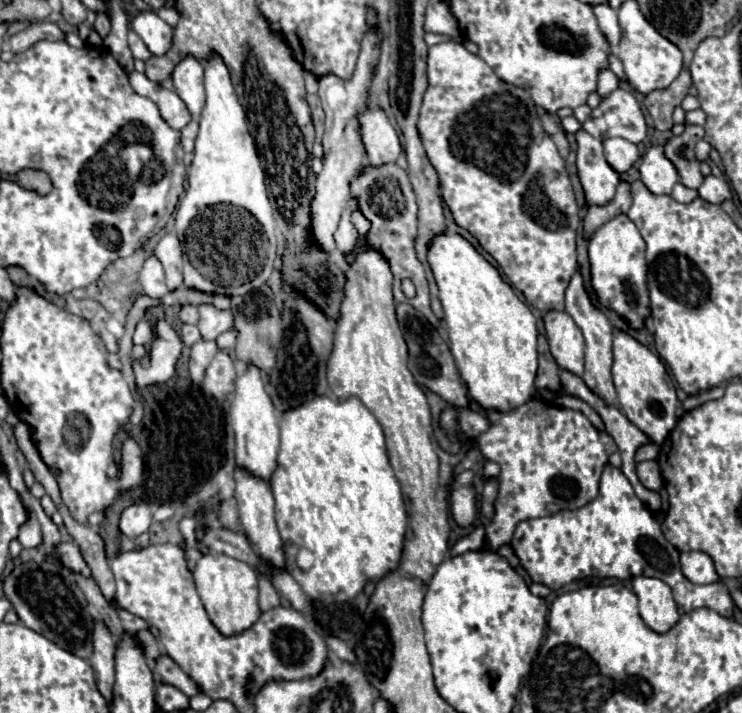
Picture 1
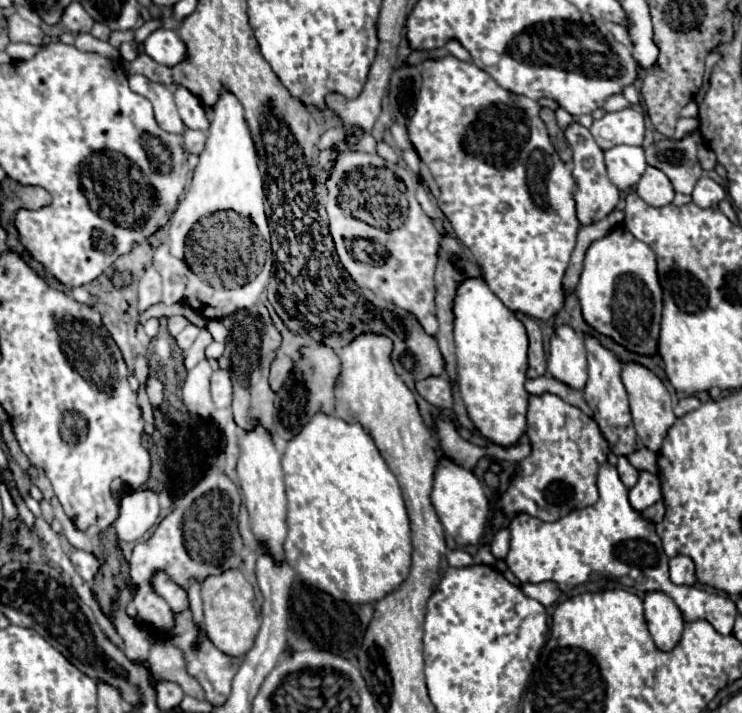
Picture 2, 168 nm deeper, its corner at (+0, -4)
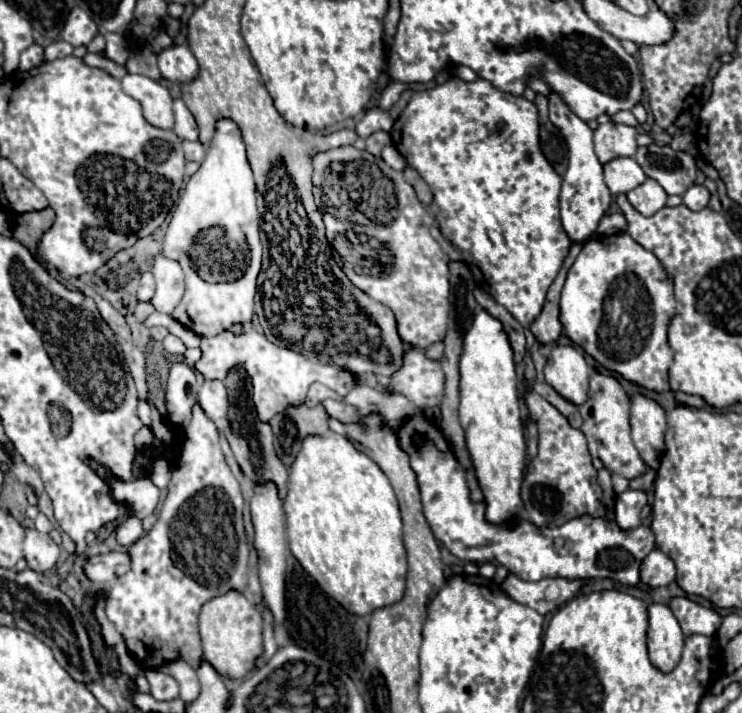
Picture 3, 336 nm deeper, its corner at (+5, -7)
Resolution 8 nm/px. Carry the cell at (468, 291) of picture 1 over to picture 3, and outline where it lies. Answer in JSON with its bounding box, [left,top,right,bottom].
[459,309,525,523]

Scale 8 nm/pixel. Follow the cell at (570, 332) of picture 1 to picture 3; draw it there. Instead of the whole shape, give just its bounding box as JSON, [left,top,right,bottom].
[545,345,589,405]

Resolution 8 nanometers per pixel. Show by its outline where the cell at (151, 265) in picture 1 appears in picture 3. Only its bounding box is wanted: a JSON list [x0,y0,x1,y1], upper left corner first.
[137,273,155,301]

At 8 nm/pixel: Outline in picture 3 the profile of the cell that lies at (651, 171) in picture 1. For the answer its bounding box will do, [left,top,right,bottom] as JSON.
[627,179,667,217]

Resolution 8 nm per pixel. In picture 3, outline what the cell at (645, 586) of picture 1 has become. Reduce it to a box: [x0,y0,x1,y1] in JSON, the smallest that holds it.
[647,603,685,673]

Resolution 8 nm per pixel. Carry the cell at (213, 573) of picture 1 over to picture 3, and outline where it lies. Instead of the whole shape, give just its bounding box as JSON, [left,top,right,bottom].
[199,589,263,679]

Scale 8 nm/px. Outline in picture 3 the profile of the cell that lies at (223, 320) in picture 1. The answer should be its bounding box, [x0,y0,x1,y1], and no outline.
[167,359,199,425]

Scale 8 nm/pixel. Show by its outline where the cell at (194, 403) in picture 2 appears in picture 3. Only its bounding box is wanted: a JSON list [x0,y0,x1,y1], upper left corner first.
[105,403,249,669]

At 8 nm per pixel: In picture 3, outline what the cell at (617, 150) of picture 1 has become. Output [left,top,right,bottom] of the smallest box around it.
[603,157,647,195]

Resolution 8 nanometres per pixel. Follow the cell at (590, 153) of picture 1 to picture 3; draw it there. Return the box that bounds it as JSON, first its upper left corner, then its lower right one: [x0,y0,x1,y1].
[549,93,611,241]

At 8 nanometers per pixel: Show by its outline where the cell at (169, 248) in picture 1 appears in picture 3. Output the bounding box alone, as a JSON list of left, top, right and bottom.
[151,255,185,315]

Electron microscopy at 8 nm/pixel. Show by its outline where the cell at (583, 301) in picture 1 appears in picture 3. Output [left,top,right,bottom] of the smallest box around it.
[579,369,647,479]

